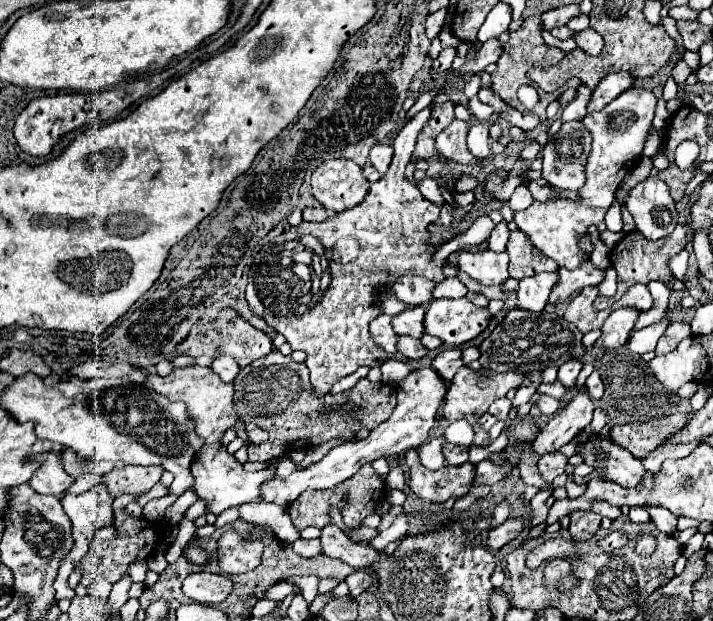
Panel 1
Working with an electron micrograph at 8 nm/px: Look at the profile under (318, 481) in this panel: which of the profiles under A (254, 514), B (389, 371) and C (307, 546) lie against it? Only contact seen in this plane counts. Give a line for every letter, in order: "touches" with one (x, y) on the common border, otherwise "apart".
A: touches (275, 503)
B: touches (404, 377)
C: apart

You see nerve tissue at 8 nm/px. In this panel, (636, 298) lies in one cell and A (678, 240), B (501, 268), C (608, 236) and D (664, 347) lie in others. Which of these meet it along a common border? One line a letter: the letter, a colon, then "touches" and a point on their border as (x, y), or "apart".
A: touches (630, 287)
B: apart
C: apart
D: apart

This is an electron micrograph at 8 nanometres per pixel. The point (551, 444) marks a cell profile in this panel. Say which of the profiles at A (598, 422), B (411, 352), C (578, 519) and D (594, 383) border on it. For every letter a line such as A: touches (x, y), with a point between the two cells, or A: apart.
A: touches (591, 419)
B: apart
C: apart
D: touches (588, 393)

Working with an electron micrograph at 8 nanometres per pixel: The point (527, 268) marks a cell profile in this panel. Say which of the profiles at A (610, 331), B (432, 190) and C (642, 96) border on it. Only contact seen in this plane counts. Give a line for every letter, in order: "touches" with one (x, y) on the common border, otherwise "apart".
A: apart
B: apart
C: touches (537, 248)

